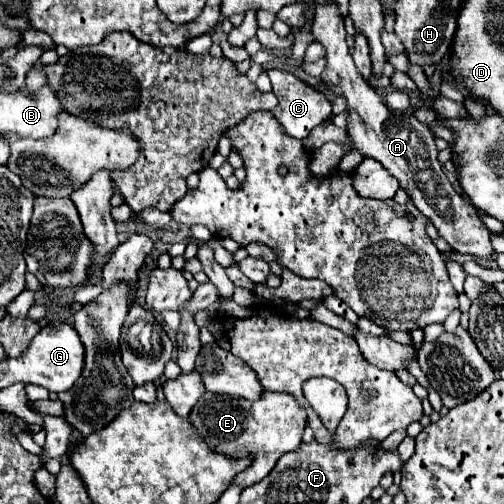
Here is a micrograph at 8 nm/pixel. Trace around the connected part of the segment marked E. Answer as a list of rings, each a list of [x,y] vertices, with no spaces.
[[[206,391],[194,405],[188,419],[212,449],[232,457],[246,457],[246,455],[254,457],[252,465],[244,473],[240,473],[234,481],[242,483],[244,487],[262,481],[274,469],[276,461],[284,453],[294,451],[302,443],[306,427],[304,407],[300,407],[290,393],[276,393],[276,391],[266,391],[256,401]]]

